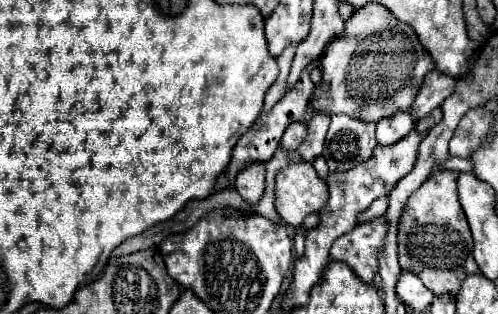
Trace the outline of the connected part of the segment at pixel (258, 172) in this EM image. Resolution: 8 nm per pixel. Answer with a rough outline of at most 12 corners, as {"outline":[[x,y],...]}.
{"outline":[[248,164],[234,180],[238,194],[256,204],[264,192],[264,164]]}

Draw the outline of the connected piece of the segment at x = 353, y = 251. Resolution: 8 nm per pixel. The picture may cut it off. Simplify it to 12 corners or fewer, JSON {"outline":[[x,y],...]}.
{"outline":[[358,224],[332,244],[330,258],[348,264],[362,282],[378,272],[388,224]]}

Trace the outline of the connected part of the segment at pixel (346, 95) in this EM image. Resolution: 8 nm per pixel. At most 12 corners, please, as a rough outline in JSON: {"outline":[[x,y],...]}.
{"outline":[[366,4],[320,56],[314,110],[408,112],[434,62]]}

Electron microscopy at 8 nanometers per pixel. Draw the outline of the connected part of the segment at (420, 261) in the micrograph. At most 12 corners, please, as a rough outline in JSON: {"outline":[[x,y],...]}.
{"outline":[[438,170],[408,198],[398,262],[436,296],[480,272],[458,202]]}

